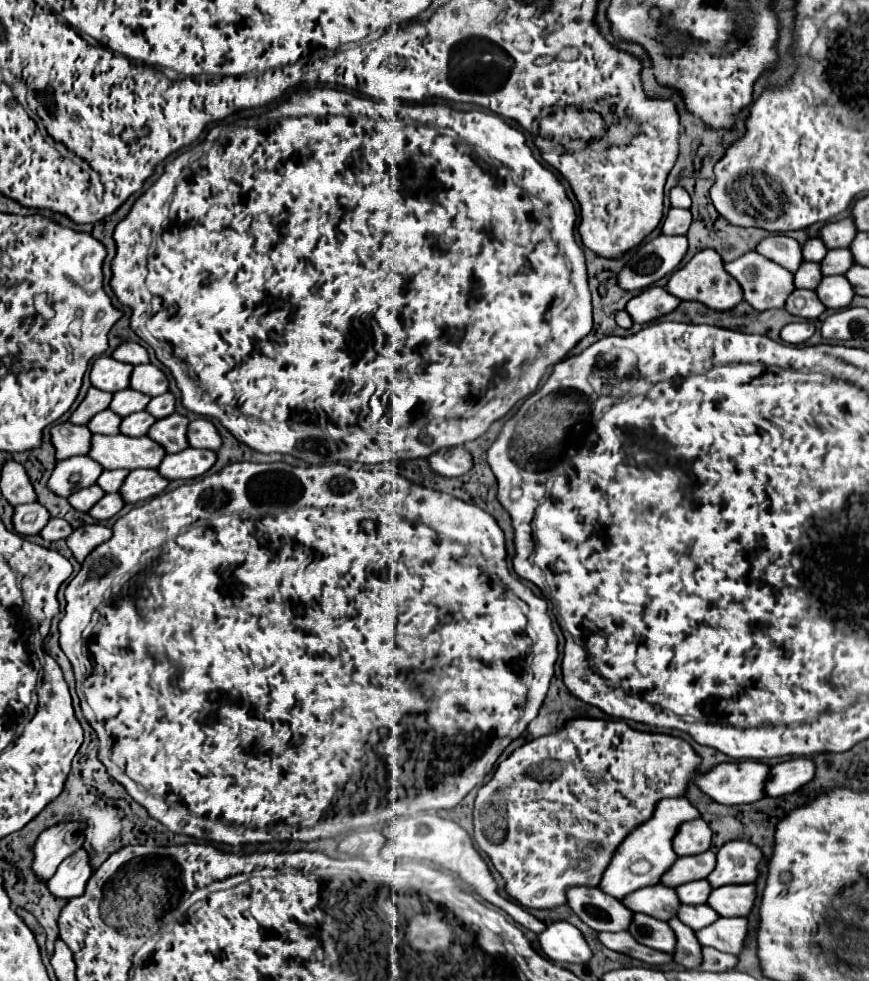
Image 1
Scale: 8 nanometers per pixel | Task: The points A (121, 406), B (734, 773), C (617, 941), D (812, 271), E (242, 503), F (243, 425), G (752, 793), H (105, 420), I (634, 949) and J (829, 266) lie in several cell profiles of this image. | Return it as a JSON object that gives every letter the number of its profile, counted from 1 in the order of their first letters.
{"A":1,"B":2,"C":3,"D":4,"E":5,"F":6,"G":2,"H":7,"I":3,"J":8}

